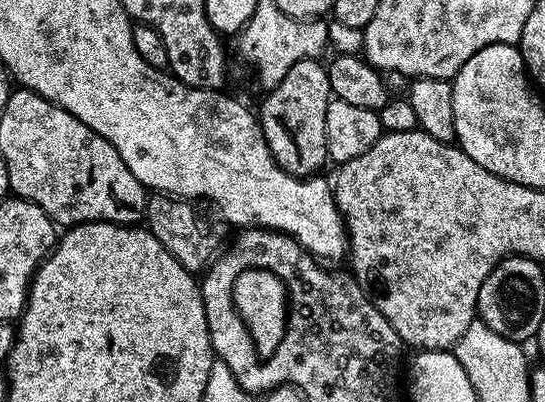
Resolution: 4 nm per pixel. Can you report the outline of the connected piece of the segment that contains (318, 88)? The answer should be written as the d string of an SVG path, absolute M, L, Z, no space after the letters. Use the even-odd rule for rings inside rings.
M318 58L297 61L282 77L281 83L262 97L263 104L257 107L257 114L275 164L290 175L318 176L322 172L319 170L329 163L325 113L329 110L333 96L326 66Z

